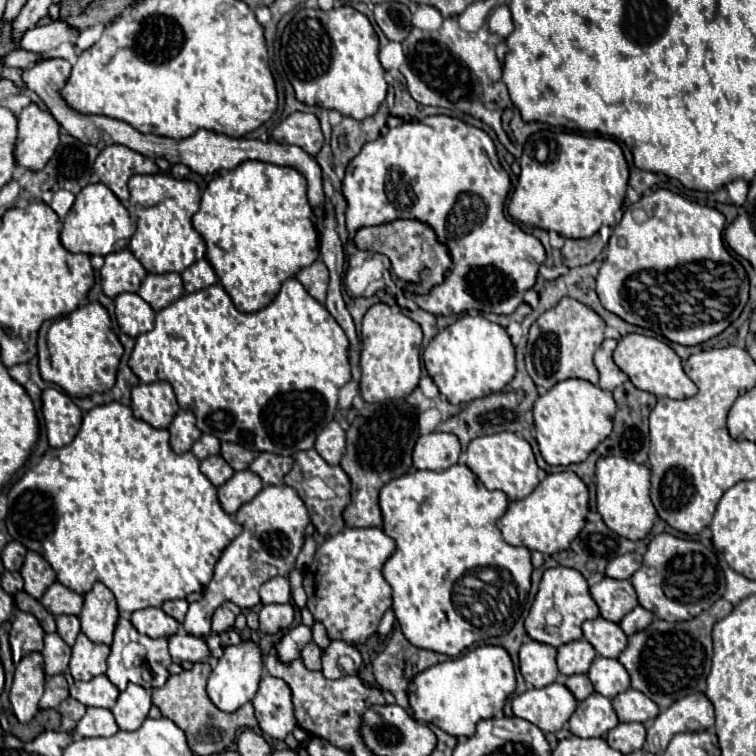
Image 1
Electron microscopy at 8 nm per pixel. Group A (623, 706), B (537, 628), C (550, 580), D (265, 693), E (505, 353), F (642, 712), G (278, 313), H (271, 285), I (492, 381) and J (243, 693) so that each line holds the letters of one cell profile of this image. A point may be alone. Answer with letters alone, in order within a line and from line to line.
A F
B C
D
E I
G
H
J

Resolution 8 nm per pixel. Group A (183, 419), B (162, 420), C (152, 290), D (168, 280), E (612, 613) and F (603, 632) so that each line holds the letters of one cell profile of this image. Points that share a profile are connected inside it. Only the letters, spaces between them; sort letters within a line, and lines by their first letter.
A
B
C D
E
F

